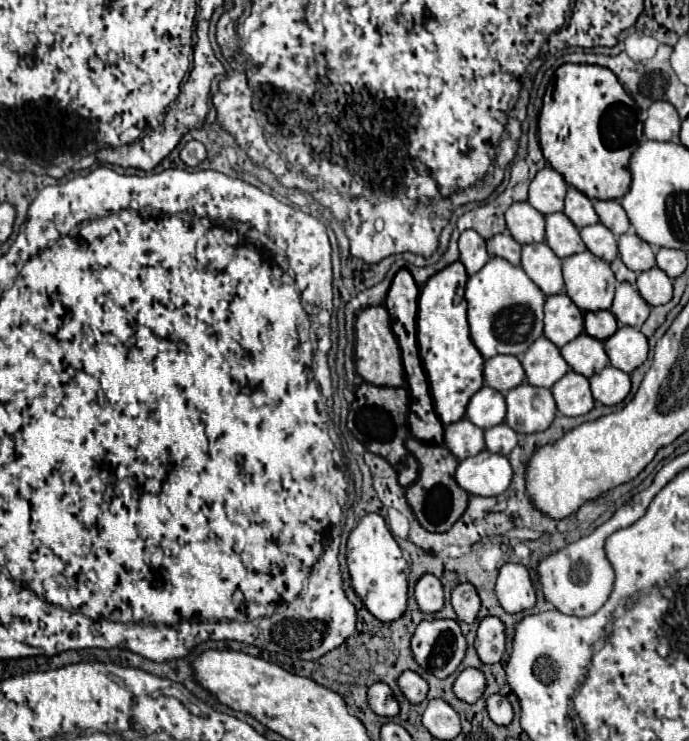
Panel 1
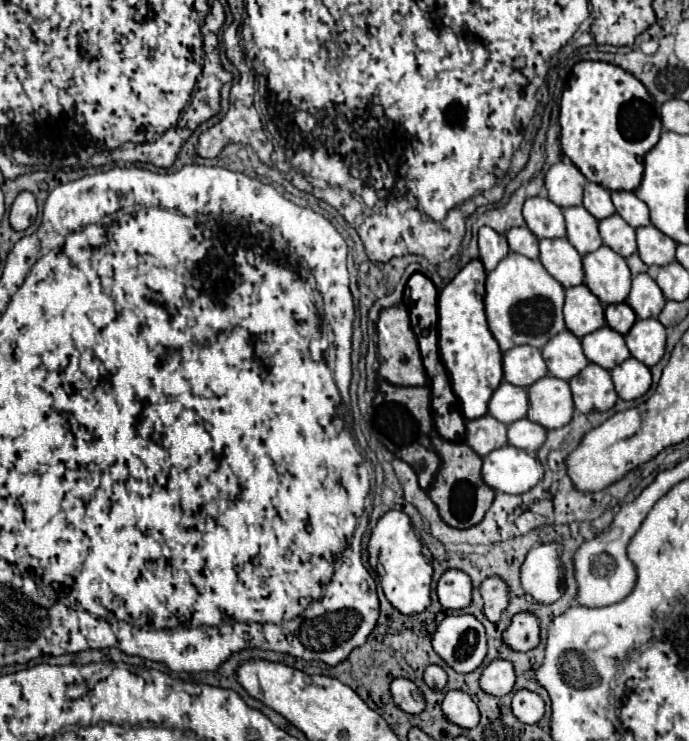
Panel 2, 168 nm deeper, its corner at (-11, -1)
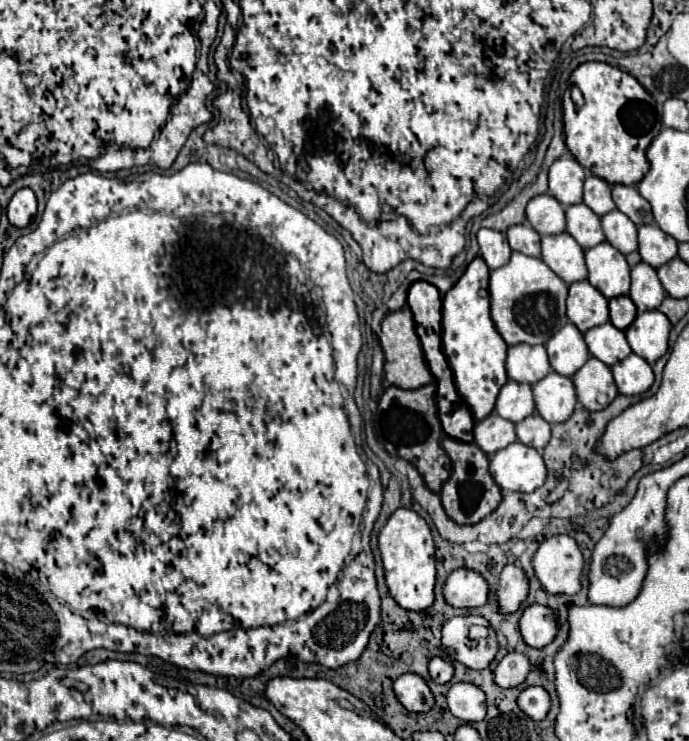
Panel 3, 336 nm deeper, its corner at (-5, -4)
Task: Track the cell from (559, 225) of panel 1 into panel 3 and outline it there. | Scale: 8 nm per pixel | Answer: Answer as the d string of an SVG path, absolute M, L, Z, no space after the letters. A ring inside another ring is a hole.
M584 203L566 209L566 231L584 251L606 239L600 227L600 217L594 215Z

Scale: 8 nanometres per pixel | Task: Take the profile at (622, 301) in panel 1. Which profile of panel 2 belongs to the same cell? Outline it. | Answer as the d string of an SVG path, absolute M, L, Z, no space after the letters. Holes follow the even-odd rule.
M640 274L632 278L632 290L626 302L632 306L636 316L644 320L656 318L662 312L666 298L654 278L650 278L648 274Z

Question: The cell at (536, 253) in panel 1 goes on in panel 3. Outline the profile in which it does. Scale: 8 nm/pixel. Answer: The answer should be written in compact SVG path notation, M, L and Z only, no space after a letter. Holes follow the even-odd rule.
M546 235L542 237L542 261L566 283L586 279L584 251L570 239L570 235Z

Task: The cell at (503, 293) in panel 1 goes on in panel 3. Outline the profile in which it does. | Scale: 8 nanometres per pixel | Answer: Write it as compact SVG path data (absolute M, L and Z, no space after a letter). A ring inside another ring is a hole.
M512 253L510 261L504 267L498 267L490 273L490 315L508 347L518 343L542 345L552 335L556 335L566 323L566 295L568 285L558 279L542 263L542 259L528 257L522 253Z

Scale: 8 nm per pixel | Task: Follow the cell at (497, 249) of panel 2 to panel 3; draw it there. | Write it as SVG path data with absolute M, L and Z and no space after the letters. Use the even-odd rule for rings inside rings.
M480 229L478 231L478 245L480 245L480 255L486 261L490 269L498 269L508 263L510 259L510 245L504 241L504 235L494 229Z

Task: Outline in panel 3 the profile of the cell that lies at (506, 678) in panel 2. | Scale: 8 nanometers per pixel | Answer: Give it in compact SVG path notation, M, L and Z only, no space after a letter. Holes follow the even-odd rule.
M508 653L502 661L498 661L494 669L494 683L502 689L510 689L520 685L528 675L530 663L522 653Z

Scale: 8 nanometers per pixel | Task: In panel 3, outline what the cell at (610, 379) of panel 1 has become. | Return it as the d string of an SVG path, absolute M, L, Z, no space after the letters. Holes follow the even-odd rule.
M630 353L624 361L616 363L612 367L612 375L614 375L614 381L616 381L620 395L646 393L654 383L650 365L634 353Z

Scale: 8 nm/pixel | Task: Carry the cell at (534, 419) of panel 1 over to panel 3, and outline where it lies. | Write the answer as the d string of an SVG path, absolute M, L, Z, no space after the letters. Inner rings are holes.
M550 371L544 379L532 385L536 413L550 425L564 423L576 409L576 395L570 377Z

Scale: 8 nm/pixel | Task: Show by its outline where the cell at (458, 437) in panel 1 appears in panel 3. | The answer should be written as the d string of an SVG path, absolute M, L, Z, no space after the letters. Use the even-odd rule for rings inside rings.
M492 411L486 419L474 423L474 441L486 455L492 455L494 451L500 451L516 441L514 423Z

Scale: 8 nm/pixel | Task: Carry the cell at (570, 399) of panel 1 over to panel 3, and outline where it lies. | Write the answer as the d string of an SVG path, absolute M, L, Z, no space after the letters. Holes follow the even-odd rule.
M590 357L572 377L578 403L588 411L606 409L618 395L612 371L602 361Z

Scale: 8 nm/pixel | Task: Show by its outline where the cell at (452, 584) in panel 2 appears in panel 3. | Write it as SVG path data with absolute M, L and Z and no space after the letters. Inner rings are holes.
M456 569L446 577L444 599L450 607L480 607L488 599L488 585L482 575L470 569Z

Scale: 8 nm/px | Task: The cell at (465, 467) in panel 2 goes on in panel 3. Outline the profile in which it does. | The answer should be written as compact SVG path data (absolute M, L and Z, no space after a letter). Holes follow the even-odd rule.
M444 437L440 443L452 461L452 473L440 489L442 507L454 523L474 525L474 523L482 521L486 515L490 515L502 501L500 487L494 483L492 475L488 473L488 457L474 443L462 443L462 441L456 441L450 437ZM466 475L468 475L468 479L466 479Z

